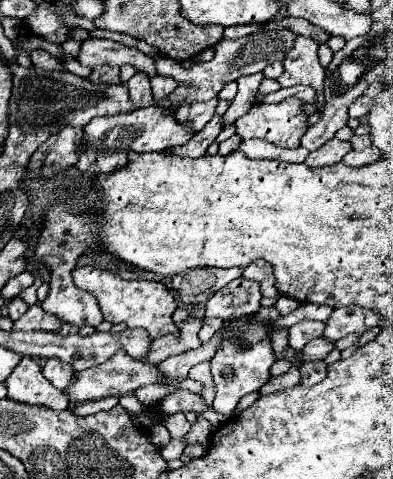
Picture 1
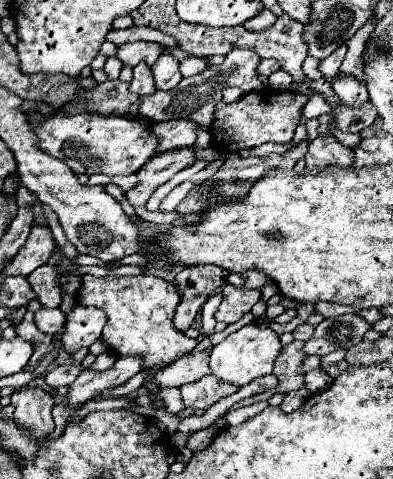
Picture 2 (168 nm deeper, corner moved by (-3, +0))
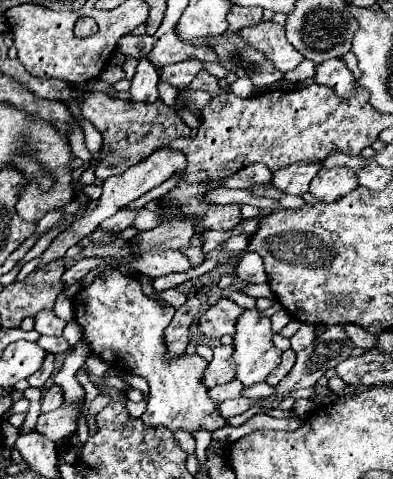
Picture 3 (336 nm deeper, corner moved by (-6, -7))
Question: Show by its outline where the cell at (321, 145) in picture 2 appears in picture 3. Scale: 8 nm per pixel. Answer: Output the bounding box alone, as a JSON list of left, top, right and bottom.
[310,167,358,203]

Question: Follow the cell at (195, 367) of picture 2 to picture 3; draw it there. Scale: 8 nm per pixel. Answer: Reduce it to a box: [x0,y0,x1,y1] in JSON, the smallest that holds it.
[204,345,236,387]

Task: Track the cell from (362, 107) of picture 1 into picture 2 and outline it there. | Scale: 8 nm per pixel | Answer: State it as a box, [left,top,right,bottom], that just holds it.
[331,76,369,108]

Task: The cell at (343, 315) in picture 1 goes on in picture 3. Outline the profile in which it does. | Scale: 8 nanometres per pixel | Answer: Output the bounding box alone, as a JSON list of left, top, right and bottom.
[252,325,354,411]

